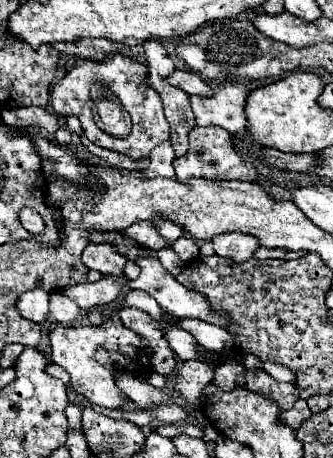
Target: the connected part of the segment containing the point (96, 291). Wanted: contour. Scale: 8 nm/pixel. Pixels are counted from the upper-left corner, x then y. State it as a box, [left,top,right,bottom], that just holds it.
[60,278,124,310]

